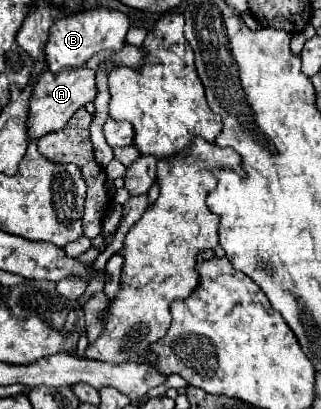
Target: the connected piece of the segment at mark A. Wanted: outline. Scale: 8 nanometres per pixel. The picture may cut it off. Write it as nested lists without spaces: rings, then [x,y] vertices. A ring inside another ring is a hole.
[[[90,60],[78,68],[70,68],[70,70],[60,70],[58,74],[46,70],[42,72],[36,90],[32,94],[32,102],[30,102],[30,120],[28,120],[28,130],[32,140],[40,138],[48,132],[54,130],[62,130],[66,126],[66,122],[70,120],[70,116],[86,106],[88,102],[94,102],[98,88],[96,88],[96,80],[94,80],[94,72],[90,72]]]

